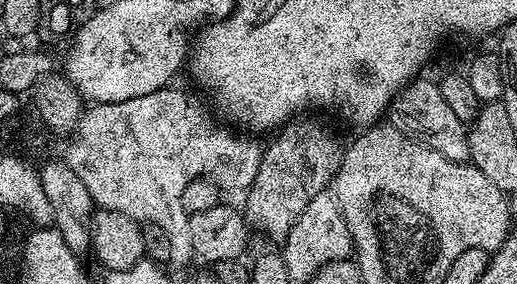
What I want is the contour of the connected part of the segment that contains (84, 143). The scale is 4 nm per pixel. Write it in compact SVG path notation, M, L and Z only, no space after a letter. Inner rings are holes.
M174 88L157 89L152 95L120 103L91 104L72 134L74 142L67 147L64 160L80 175L80 183L88 187L95 206L127 213L139 223L164 227L164 235L172 243L169 264L189 266L195 256L188 227L190 214L181 205L184 189L200 179L215 183L254 181L263 146L217 125L200 98Z

